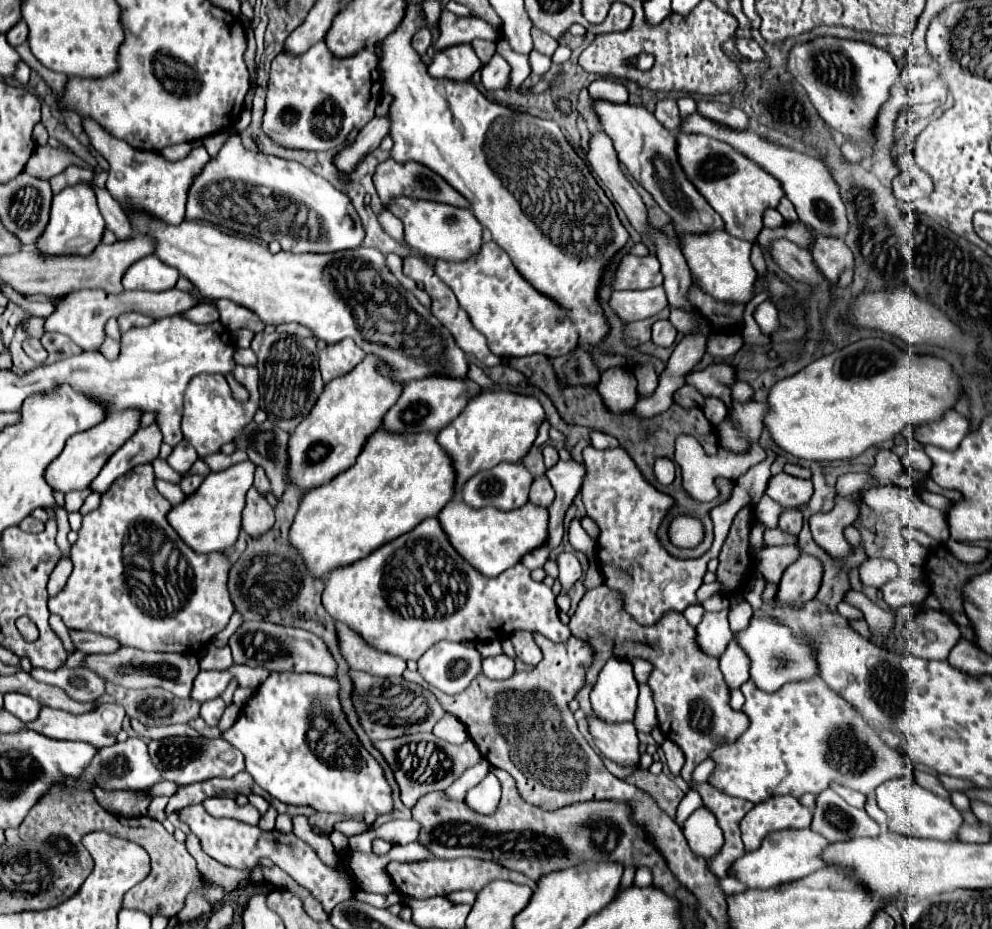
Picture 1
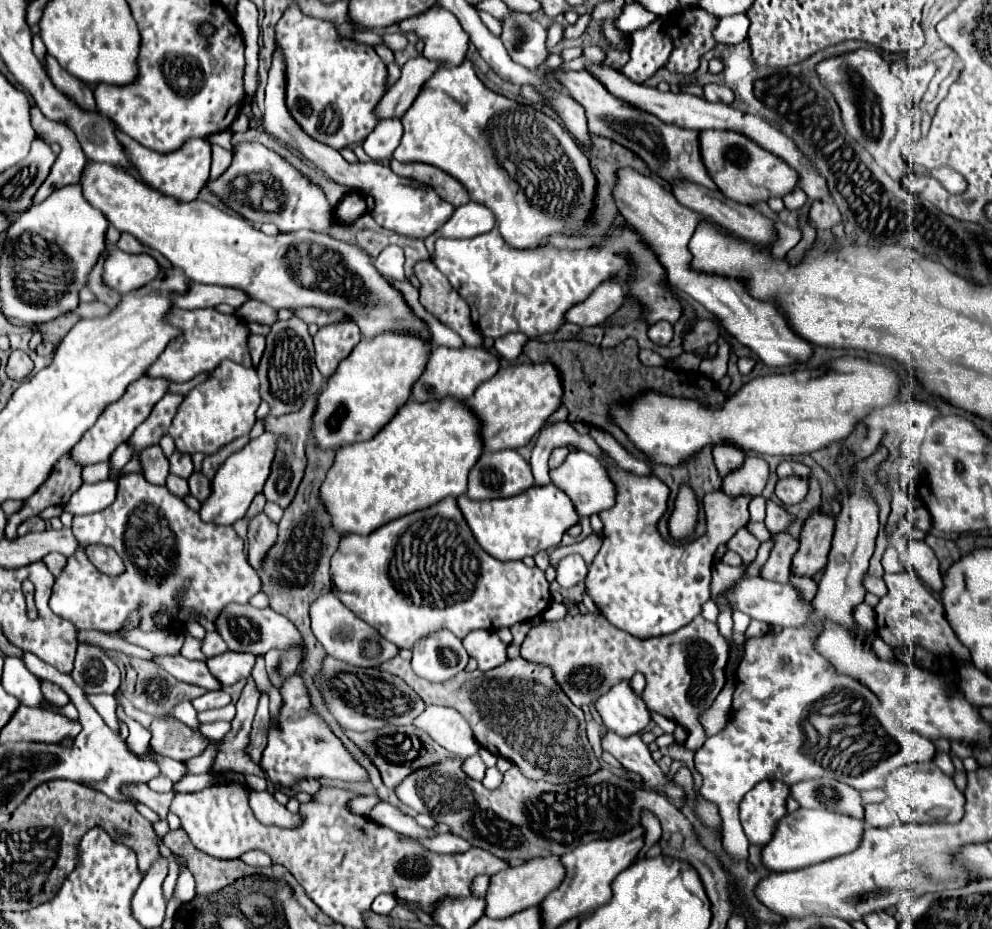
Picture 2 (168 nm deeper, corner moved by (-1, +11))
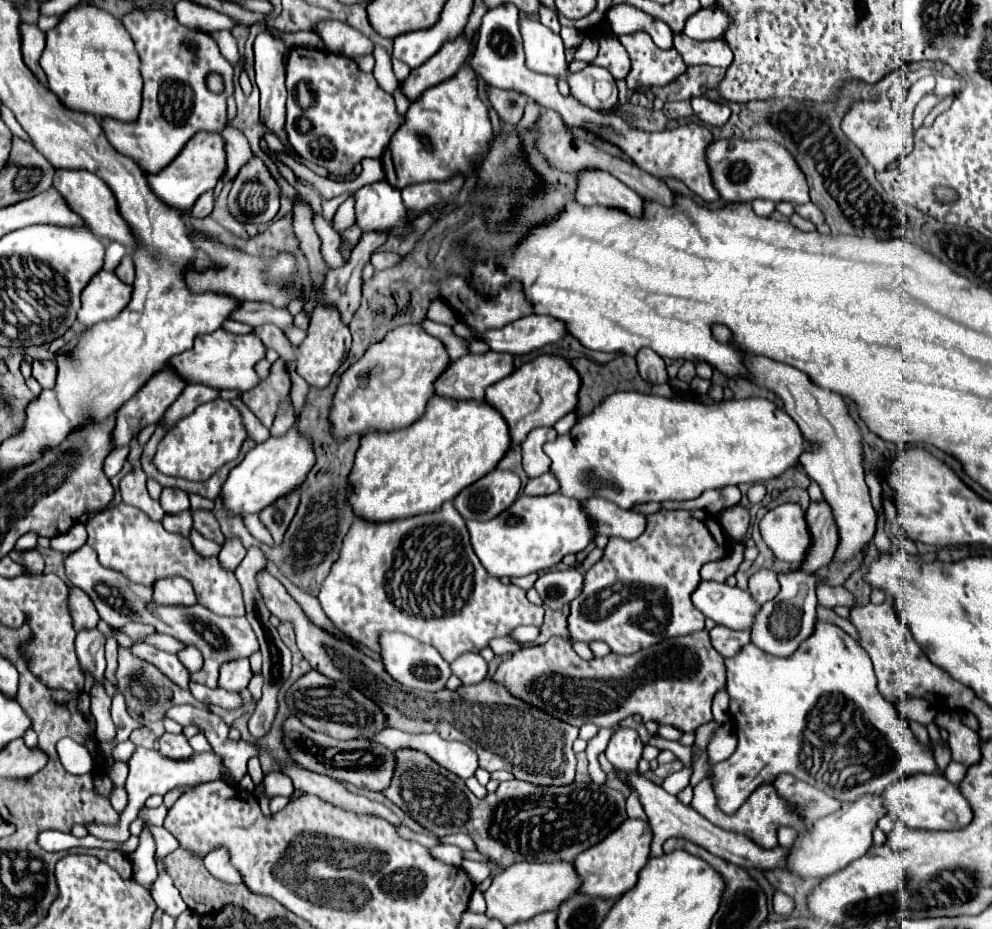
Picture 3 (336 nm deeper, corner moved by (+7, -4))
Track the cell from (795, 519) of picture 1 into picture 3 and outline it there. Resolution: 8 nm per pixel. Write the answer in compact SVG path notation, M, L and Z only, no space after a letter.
M759 571L749 577L749 593L751 597L763 605L777 595L777 573L775 571Z

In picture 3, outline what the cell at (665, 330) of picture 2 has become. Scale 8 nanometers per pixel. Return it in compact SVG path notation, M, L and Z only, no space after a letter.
M641 349L637 353L637 371L649 383L667 383L667 371L663 359L649 349Z

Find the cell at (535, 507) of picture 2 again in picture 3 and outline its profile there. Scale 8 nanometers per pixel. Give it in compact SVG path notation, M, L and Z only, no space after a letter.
M561 493L545 497L519 497L513 507L505 509L491 521L467 521L471 543L483 567L495 577L519 577L537 571L547 571L561 563L569 553L583 551L597 535L593 519L585 513L577 499Z

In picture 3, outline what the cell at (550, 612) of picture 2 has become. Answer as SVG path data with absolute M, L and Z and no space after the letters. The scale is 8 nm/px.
M521 626L509 633L509 636L519 643L526 644L534 641L538 635L538 627Z

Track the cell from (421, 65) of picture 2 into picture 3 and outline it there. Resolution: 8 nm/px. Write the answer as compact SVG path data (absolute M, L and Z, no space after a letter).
M461 33L457 39L445 41L443 47L431 59L427 59L421 67L413 69L411 75L403 81L405 95L409 99L415 99L425 89L453 77L463 67L471 51L473 51L473 37L467 37L465 33Z

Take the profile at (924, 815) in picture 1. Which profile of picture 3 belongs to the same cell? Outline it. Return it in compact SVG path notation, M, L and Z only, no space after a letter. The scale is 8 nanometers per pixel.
M909 775L893 785L889 785L885 791L885 805L887 815L893 819L901 819L911 829L961 829L967 827L973 819L969 801L961 795L959 785L953 785L943 775Z

